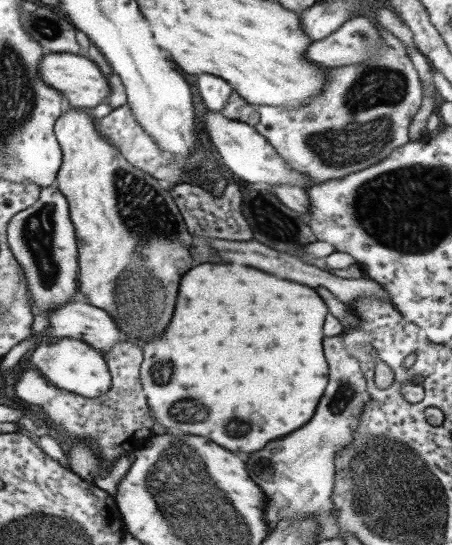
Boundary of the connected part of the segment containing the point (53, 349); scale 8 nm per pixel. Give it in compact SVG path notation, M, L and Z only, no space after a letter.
M57 337L53 343L44 341L34 348L30 362L36 364L41 374L53 385L88 398L104 394L111 385L111 374L104 357L83 340Z

